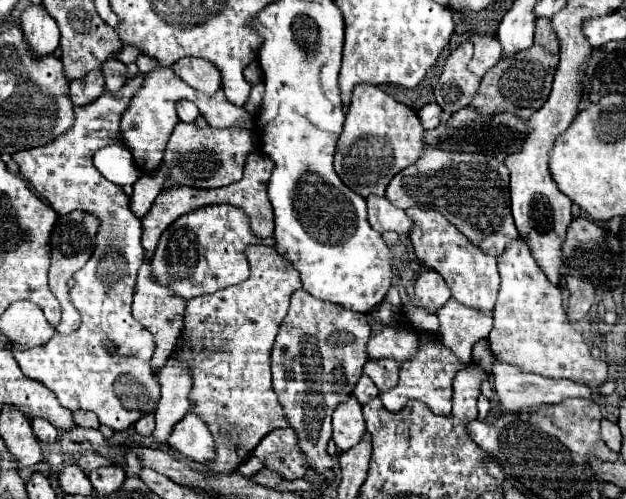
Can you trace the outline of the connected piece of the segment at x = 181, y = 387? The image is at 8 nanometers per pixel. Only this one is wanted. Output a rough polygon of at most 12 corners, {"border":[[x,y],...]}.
{"border":[[175,355],[159,371],[161,401],[153,439],[169,433],[189,411],[191,377]]}

